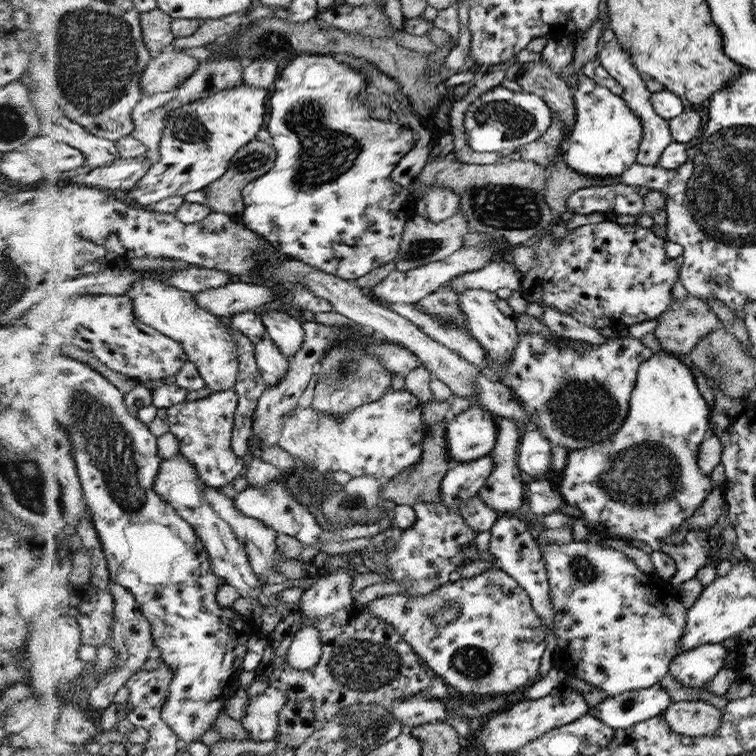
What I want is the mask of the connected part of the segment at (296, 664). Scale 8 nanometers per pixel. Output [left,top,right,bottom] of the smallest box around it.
[289,625,323,669]

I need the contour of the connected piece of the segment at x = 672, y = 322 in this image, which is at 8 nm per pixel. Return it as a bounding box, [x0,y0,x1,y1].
[653,293,721,355]

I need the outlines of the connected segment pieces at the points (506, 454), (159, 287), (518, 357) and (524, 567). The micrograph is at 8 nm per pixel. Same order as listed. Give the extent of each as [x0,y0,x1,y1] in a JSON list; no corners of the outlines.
[[477,415,526,512],[129,277,241,393],[500,332,653,450],[489,515,553,631]]

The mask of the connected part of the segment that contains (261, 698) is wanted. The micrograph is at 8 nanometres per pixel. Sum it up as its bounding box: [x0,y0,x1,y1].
[242,675,288,741]

